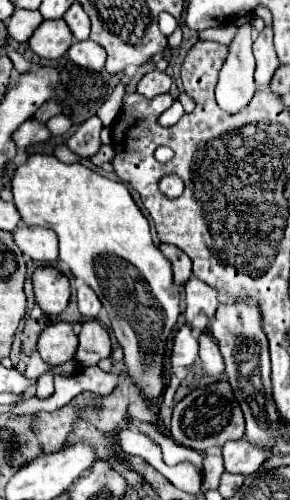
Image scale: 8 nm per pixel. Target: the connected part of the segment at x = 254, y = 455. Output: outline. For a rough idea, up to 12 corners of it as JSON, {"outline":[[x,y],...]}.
{"outline":[[248,440],[224,444],[224,466],[232,474],[252,474],[268,452]]}

